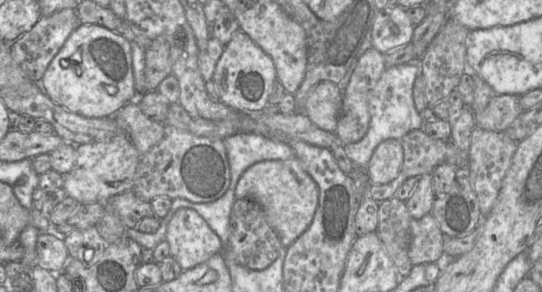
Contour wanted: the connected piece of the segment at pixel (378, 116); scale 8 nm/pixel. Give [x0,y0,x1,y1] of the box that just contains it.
[344,62,424,168]

